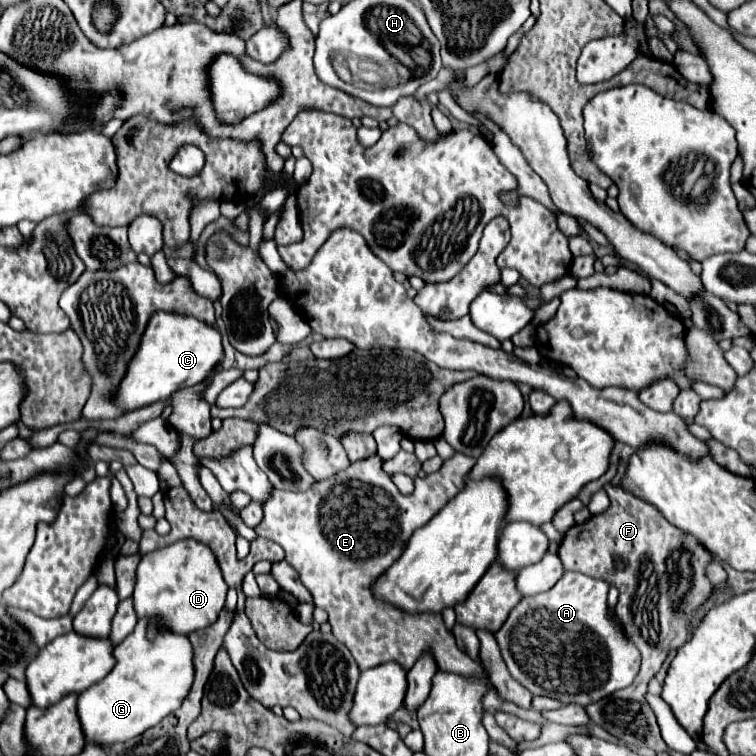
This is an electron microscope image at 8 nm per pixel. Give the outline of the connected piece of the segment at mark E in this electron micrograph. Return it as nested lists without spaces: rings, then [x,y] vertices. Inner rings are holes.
[[[457,452],[453,458],[445,460],[441,470],[415,478],[415,490],[403,496],[383,472],[383,460],[379,454],[371,454],[367,460],[357,460],[335,476],[315,482],[307,492],[283,492],[273,488],[271,496],[263,502],[263,520],[255,526],[255,532],[257,536],[277,542],[285,550],[285,560],[299,572],[303,586],[313,596],[313,604],[329,614],[333,636],[349,648],[361,670],[375,668],[389,660],[401,664],[403,670],[411,670],[415,660],[427,652],[433,656],[439,672],[485,680],[485,710],[503,710],[519,716],[521,720],[531,720],[545,726],[547,720],[541,712],[533,708],[515,708],[515,704],[503,700],[503,696],[495,692],[481,664],[457,648],[455,638],[445,630],[441,616],[403,614],[389,604],[375,602],[369,590],[377,576],[381,576],[403,554],[411,534],[425,526],[451,498],[463,490],[473,464],[475,460],[471,456]]]

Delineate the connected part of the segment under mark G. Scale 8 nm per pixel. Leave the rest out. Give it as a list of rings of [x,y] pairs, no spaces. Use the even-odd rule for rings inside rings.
[[[139,620],[135,630],[121,644],[115,646],[113,670],[101,682],[97,682],[93,688],[79,694],[77,714],[79,714],[81,730],[83,730],[83,736],[87,742],[95,742],[99,746],[113,746],[113,744],[137,738],[145,730],[157,726],[167,714],[175,712],[181,706],[181,702],[185,700],[185,696],[193,684],[193,674],[195,674],[193,662],[191,662],[191,656],[193,656],[191,642],[187,640],[187,636],[173,634],[165,628],[161,628],[157,638],[153,642],[149,642],[145,636],[145,628],[147,628],[147,620]]]

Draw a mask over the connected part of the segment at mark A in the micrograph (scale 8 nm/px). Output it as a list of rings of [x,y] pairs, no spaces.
[[[565,572],[551,590],[525,596],[495,632],[511,676],[533,694],[579,706],[627,688],[639,672],[641,654],[607,618],[607,590],[609,584],[603,580]]]

